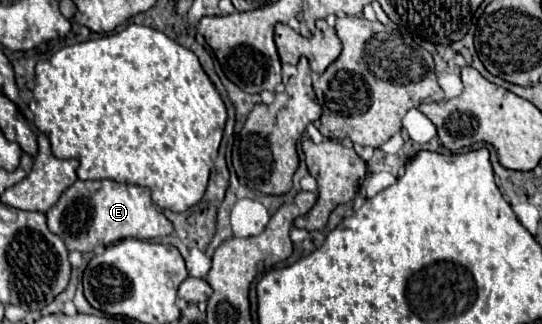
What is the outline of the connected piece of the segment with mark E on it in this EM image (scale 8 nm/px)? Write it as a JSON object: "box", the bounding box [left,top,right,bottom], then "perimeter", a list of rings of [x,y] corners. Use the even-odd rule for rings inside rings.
{"box":[46,180,172,252],"perimeter":[[[76,180],[60,200],[46,212],[48,228],[58,234],[68,250],[92,252],[96,246],[108,246],[120,238],[152,240],[172,232],[172,224],[162,210],[150,200],[150,192],[144,186],[120,184],[112,180]]]}

